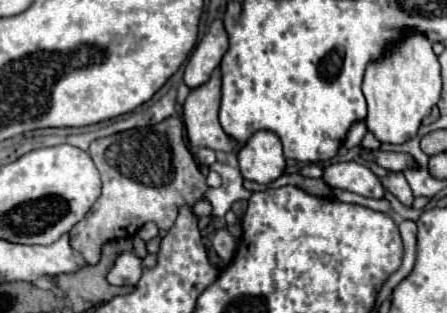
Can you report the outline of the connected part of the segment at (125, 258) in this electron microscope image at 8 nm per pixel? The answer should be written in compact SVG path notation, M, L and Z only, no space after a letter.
M122 252L114 268L108 272L108 282L114 286L136 286L142 272L144 272L142 258L138 258L132 252Z

